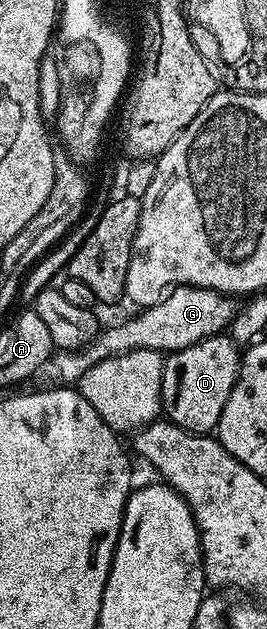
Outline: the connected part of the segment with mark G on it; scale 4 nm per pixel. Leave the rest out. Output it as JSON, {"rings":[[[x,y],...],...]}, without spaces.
{"rings":[[[177,285],[165,292],[160,302],[141,308],[137,317],[128,317],[117,325],[101,328],[100,333],[85,349],[56,351],[42,370],[47,384],[52,387],[72,387],[98,363],[135,349],[153,349],[165,355],[190,347],[215,333],[225,332],[238,312],[233,298],[213,289],[199,289],[193,285]]]}

